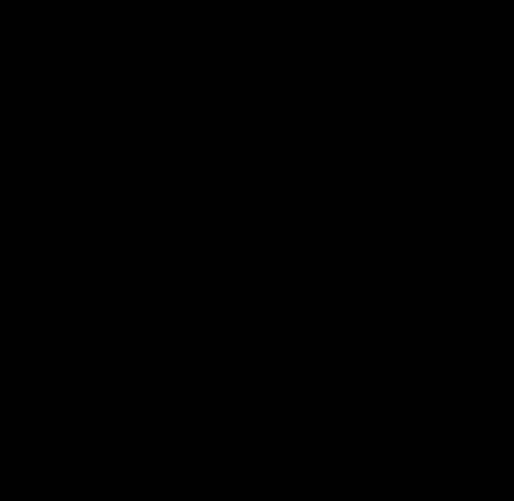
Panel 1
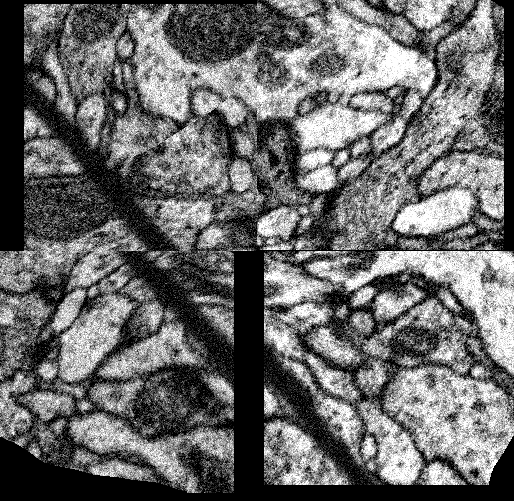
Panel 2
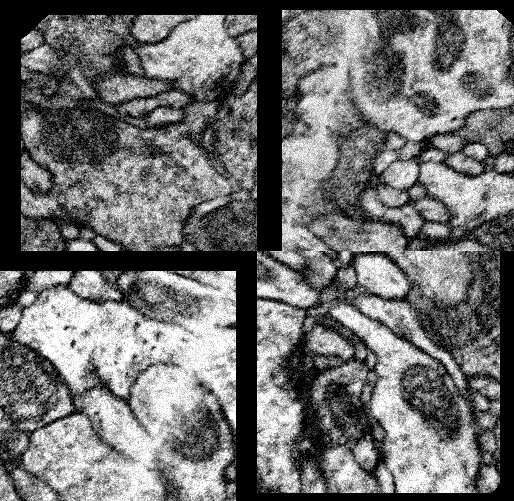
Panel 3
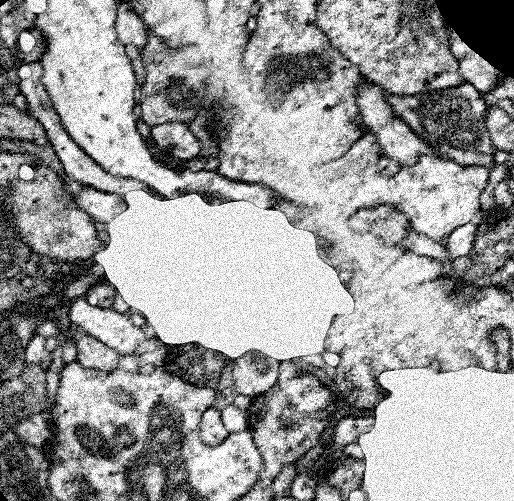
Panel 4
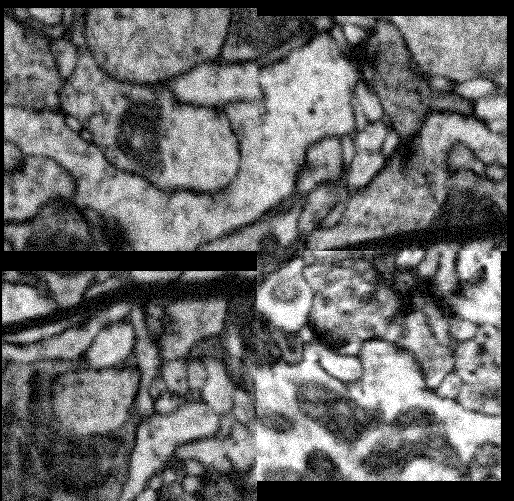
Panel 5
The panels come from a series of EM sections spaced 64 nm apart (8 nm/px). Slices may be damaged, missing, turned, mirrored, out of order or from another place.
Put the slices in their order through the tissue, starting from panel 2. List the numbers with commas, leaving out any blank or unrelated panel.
2, 4, 5, 3

